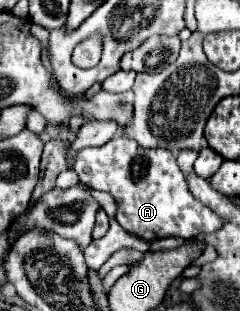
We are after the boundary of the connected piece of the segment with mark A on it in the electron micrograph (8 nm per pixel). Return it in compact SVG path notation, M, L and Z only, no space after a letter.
M116 136L100 148L80 150L74 170L82 184L112 194L118 200L118 224L148 242L166 236L190 240L196 234L210 234L224 226L222 216L190 194L174 154L164 148L142 148L136 140Z

